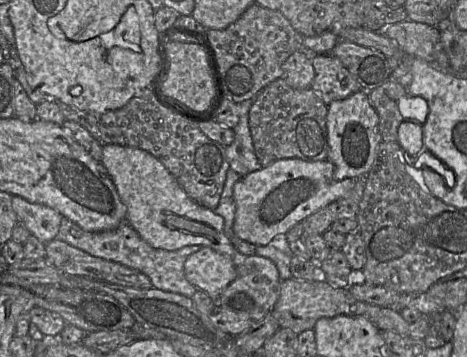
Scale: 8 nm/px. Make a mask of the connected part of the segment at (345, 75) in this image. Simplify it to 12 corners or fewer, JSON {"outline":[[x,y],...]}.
{"outline":[[312,59],[311,88],[327,104],[362,90],[341,60]]}

